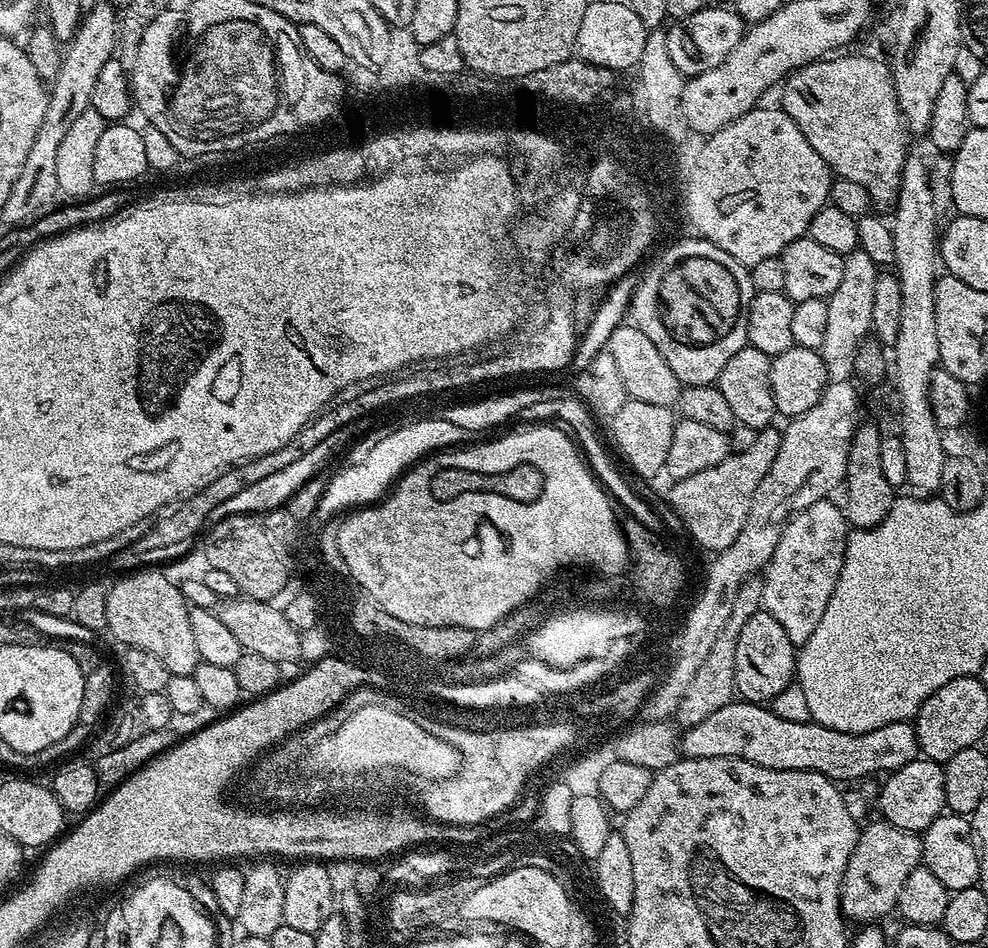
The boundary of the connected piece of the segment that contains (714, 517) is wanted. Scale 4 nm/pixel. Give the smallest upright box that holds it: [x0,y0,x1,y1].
[668,426,781,554]

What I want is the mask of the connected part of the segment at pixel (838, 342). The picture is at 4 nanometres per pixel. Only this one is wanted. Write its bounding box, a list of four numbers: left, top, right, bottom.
[820,248,880,363]

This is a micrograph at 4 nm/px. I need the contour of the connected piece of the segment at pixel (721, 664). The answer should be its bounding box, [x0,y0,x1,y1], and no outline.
[674,576,763,728]

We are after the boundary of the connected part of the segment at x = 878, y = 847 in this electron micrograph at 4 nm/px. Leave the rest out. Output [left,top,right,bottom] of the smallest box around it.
[840,818,924,922]

